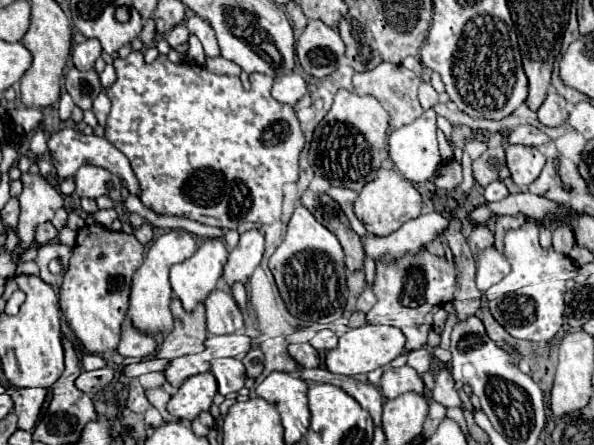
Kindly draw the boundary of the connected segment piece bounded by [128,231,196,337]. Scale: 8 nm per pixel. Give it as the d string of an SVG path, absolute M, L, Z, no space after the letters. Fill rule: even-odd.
M170 231L158 237L152 247L148 249L144 263L136 269L132 275L132 287L130 287L130 307L128 317L132 325L144 333L144 335L158 335L172 331L172 313L170 313L170 299L172 299L172 287L168 283L168 271L174 263L182 263L188 257L192 257L196 251L194 235L186 231Z

